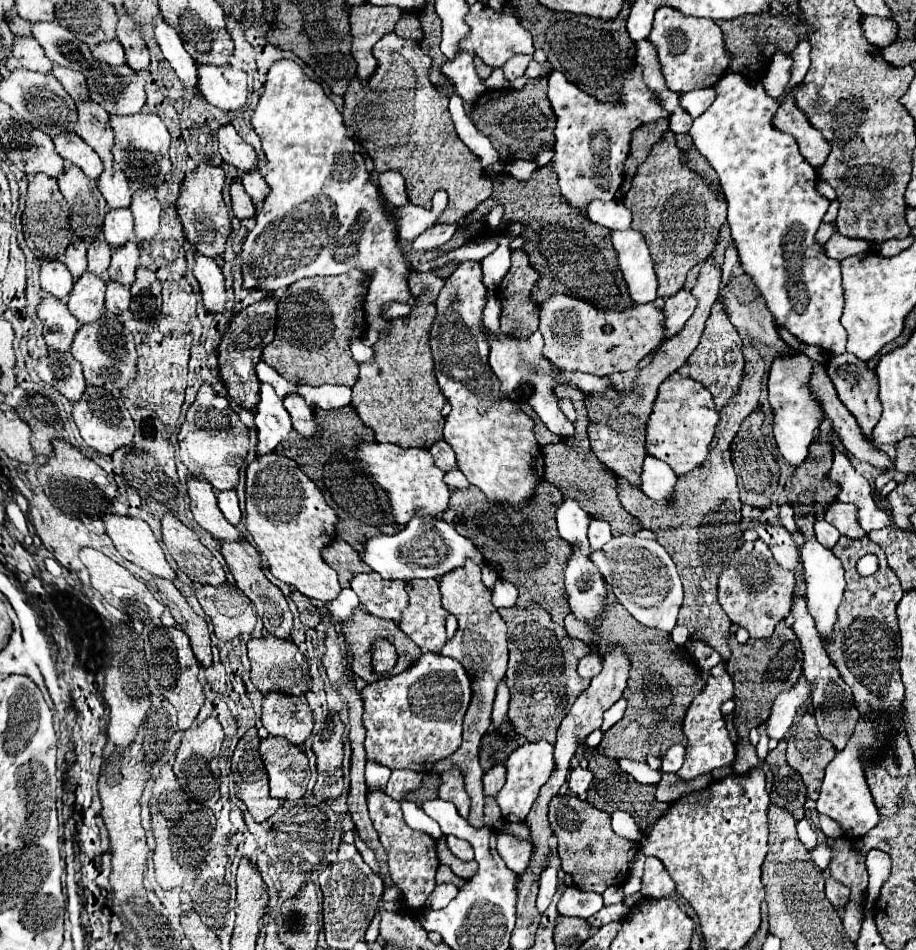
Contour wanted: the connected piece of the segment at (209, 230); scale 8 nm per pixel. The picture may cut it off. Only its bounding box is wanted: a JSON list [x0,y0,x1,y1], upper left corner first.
[177,162,231,258]

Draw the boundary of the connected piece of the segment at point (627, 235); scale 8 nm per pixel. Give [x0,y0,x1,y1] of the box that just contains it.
[613,230,657,304]

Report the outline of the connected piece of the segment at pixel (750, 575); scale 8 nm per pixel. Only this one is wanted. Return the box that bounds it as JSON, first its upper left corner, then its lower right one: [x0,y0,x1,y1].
[719,540,795,638]

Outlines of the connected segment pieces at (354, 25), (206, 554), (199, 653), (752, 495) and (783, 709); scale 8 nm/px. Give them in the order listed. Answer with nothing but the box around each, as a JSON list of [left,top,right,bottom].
[[351,4,401,84],[161,512,227,586],[159,580,213,668],[731,412,779,510],[767,676,813,740]]

